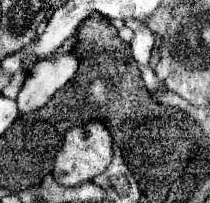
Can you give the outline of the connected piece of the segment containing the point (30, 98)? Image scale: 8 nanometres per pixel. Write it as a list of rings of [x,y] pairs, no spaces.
[[[71,52],[55,54],[53,58],[39,58],[27,72],[25,84],[17,96],[21,114],[45,106],[57,90],[61,90],[77,72],[79,60]]]

